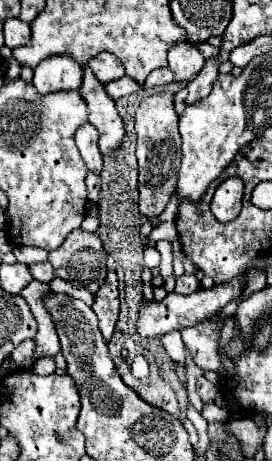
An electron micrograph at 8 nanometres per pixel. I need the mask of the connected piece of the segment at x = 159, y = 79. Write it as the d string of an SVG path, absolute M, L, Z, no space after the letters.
M166 66L152 71L145 80L144 87L154 88L166 85L174 80L174 73Z

